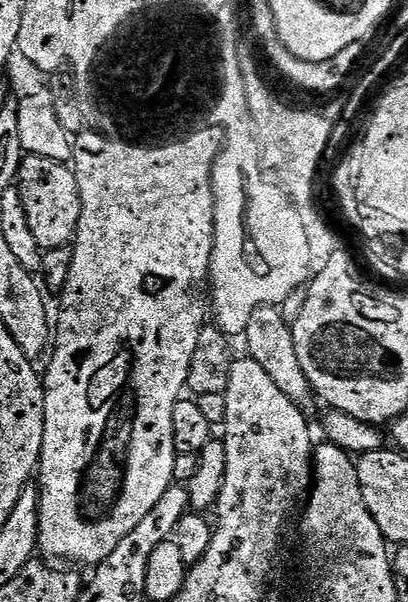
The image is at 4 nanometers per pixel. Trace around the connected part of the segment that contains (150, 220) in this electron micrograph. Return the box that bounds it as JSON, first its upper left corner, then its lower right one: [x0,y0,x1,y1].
[37,134,225,568]

